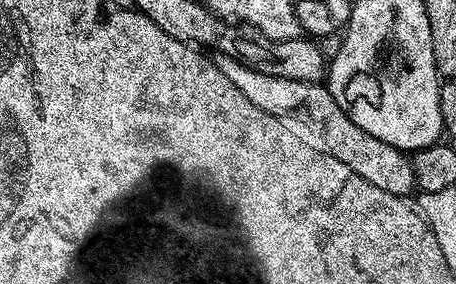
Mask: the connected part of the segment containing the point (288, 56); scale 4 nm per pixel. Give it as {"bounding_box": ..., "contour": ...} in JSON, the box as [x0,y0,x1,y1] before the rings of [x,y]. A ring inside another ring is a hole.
{"bounding_box":[195,24,325,83],"contour":[[[235,24],[231,30],[223,30],[223,38],[199,38],[195,46],[229,56],[243,66],[265,72],[269,76],[285,76],[289,80],[318,83],[322,83],[325,78],[325,58],[323,62],[323,54],[319,51],[320,43],[307,36],[274,42],[257,30]]]}

